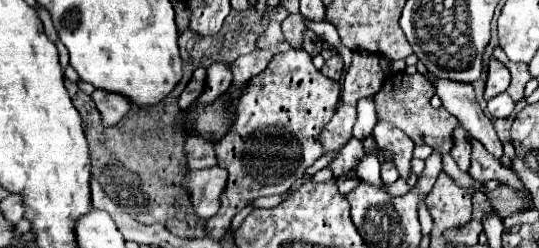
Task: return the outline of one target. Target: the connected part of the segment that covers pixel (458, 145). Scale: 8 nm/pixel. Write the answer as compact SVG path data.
M458 125L456 131L454 131L454 135L456 135L456 141L454 141L454 149L450 151L450 155L454 157L456 165L462 171L468 171L470 169L470 143L466 139L468 133L462 129L462 125Z

